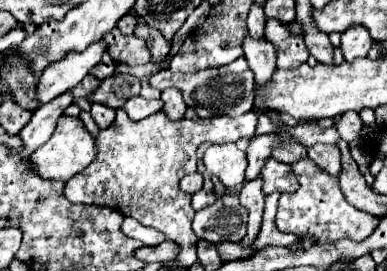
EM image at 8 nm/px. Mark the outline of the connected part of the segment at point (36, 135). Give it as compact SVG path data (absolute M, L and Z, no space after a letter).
M66 92L62 94L60 98L54 98L52 102L40 106L34 114L32 114L32 120L24 126L24 130L20 132L20 138L24 142L24 148L20 152L20 156L28 158L38 146L42 146L52 134L54 134L54 128L56 128L56 122L58 118L62 116L62 112L74 102L74 96L72 92Z

